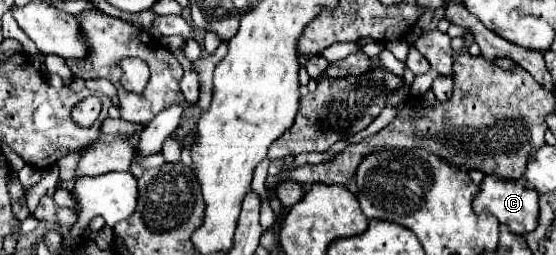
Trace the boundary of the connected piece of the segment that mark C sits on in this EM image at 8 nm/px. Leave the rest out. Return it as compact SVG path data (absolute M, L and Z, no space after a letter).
M486 176L480 194L474 200L476 212L490 212L498 218L500 224L506 224L512 234L528 234L538 224L538 192L534 188L528 188L524 180L502 180L498 176Z

